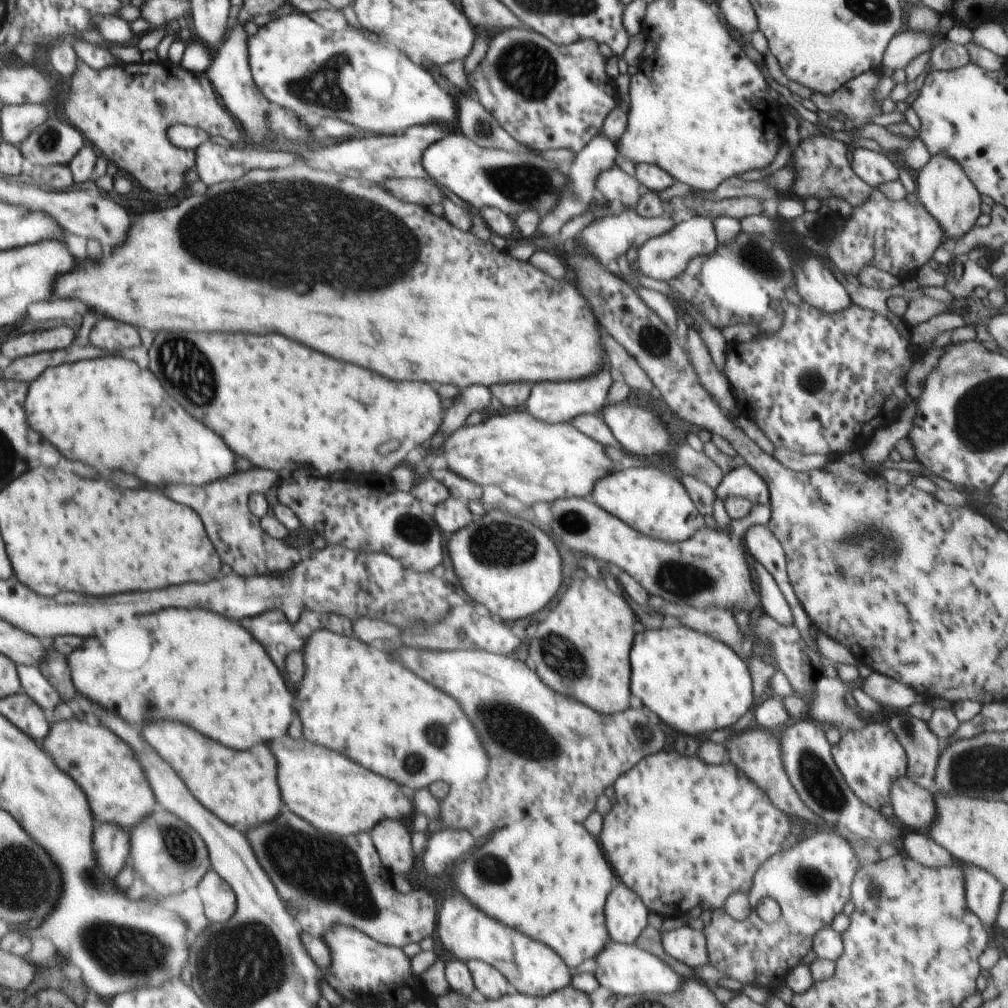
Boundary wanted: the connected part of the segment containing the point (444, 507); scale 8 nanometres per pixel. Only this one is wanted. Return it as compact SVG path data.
M450 496L435 506L433 517L444 533L454 534L457 530L468 526L475 516L468 509L466 501Z

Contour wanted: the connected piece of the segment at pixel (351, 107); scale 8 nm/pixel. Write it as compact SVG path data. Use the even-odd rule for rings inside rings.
M296 11L289 15L282 15L262 25L259 27L257 34L251 34L247 38L247 62L250 65L253 81L272 105L284 106L286 110L293 112L298 118L305 120L309 125L315 125L316 120L320 120L321 118L339 118L354 126L358 126L358 128L362 128L361 133L366 130L366 135L368 135L368 132L374 135L399 135L407 128L414 125L421 125L422 123L436 123L440 126L456 127L458 120L457 106L453 95L455 92L454 89L449 85L446 88L442 88L442 85L434 81L434 77L420 63L412 62L404 53L401 51L398 52L396 47L390 48L390 46L378 40L376 34L370 33L368 30L364 31L369 34L368 37L349 28L343 31L323 29L307 13Z

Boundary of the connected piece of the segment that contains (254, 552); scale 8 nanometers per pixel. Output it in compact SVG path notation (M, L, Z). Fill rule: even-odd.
M252 467L244 472L237 472L227 477L213 480L202 486L178 485L166 486L164 494L180 504L188 504L192 510L196 510L205 526L208 538L217 548L221 562L228 564L233 572L240 576L258 576L280 570L294 568L302 560L298 550L290 548L286 543L272 538L261 528L261 519L258 518L249 507L249 498L253 493L266 494L273 490L278 482L278 474L268 469Z

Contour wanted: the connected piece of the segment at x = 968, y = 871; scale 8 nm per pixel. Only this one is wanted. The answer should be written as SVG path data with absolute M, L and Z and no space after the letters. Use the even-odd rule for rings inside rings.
M974 865L963 868L965 899L967 907L988 928L994 926L1005 888L987 870Z

